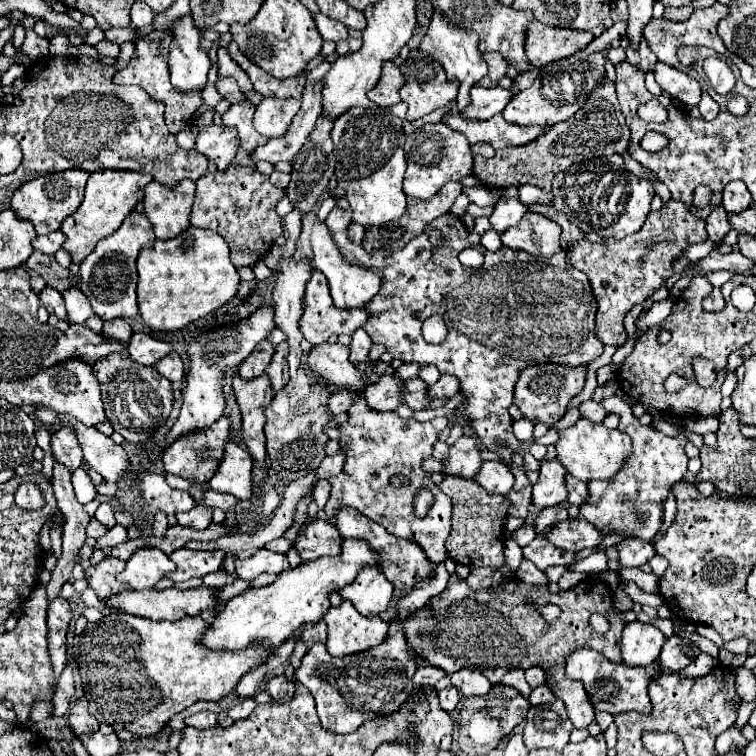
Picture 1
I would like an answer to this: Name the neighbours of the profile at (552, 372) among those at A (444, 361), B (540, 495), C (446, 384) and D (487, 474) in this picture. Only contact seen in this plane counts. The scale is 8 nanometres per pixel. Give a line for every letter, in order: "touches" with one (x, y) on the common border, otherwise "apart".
A: touches (541, 363)
B: apart
C: apart
D: apart

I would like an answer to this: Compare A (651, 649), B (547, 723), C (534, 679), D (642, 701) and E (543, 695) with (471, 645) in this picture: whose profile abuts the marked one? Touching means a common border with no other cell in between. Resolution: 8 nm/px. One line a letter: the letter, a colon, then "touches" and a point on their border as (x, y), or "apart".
A: touches (620, 642)
B: touches (566, 711)
C: touches (541, 668)
D: touches (589, 648)
E: touches (550, 689)

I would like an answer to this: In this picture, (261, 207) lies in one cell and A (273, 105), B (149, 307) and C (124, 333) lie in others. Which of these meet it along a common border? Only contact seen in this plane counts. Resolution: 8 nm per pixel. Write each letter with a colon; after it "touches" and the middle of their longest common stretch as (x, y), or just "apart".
A: apart
B: touches (219, 236)
C: apart

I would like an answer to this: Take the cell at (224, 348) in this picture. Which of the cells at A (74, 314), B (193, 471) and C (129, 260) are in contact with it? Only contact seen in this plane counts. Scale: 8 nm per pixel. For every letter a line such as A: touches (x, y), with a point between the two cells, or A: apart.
A: apart
B: touches (192, 432)
C: apart

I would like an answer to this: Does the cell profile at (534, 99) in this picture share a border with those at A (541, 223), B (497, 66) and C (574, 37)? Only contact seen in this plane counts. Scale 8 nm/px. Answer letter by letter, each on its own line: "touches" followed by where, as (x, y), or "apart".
A: apart
B: apart
C: touches (561, 58)

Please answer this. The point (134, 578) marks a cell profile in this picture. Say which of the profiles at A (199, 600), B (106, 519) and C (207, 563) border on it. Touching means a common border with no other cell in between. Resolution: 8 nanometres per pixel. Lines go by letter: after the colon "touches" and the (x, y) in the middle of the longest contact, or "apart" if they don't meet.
A: touches (141, 589)
B: apart
C: touches (175, 566)

